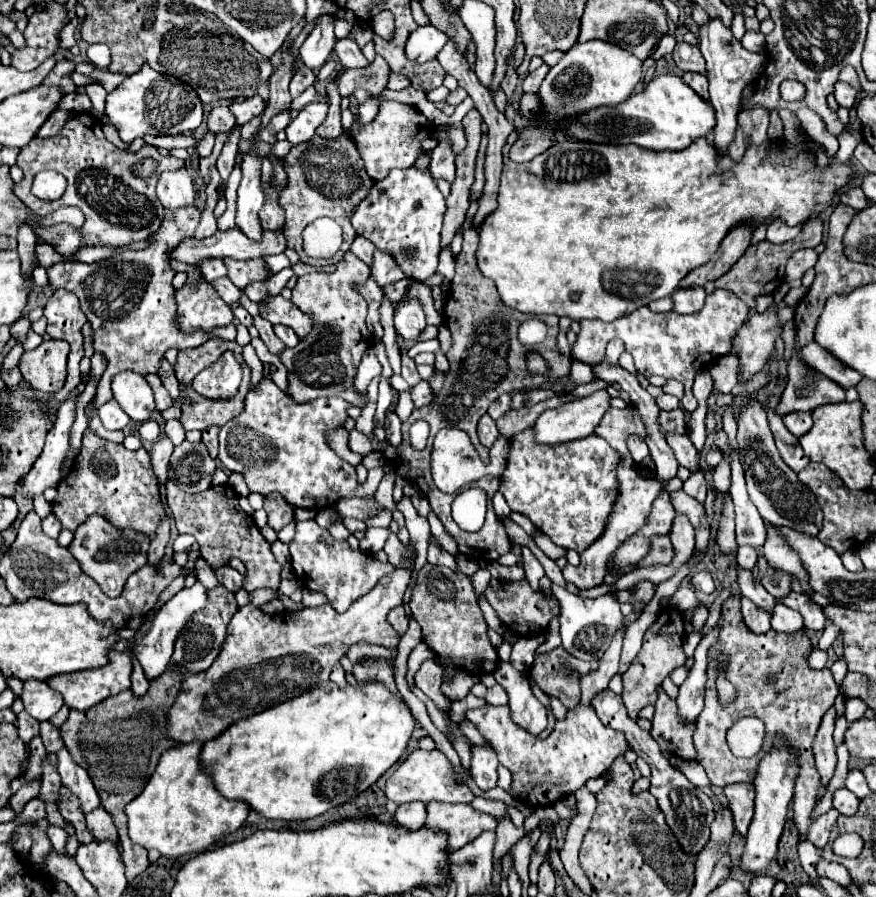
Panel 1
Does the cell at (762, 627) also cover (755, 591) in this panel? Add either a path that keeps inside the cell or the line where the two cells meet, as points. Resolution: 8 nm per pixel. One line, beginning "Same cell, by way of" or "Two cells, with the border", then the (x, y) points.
Two cells, with the border (743, 596), (754, 601), (754, 603), (758, 605), (760, 609), (767, 610), (767, 612), (771, 616)

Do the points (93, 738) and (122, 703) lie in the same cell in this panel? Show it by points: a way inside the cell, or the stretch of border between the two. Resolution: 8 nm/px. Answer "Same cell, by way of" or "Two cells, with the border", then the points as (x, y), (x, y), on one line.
Same cell, by way of (105, 716)

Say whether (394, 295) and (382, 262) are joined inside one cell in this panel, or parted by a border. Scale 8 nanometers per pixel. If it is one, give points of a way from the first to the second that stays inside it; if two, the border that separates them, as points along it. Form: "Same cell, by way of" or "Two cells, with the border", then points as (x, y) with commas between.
Two cells, with the border (383, 288), (386, 285), (389, 285), (390, 283), (395, 283), (396, 281), (406, 278)

